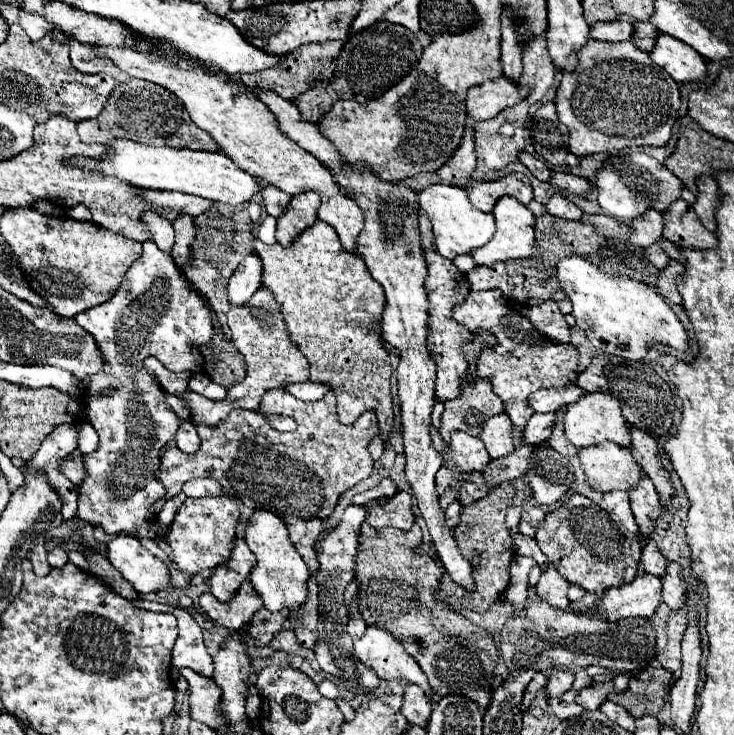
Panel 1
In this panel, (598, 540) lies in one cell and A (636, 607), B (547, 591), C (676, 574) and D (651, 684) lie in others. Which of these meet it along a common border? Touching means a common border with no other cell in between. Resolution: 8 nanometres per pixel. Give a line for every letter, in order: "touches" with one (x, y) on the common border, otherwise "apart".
A: touches (621, 585)
B: touches (559, 573)
C: apart
D: apart

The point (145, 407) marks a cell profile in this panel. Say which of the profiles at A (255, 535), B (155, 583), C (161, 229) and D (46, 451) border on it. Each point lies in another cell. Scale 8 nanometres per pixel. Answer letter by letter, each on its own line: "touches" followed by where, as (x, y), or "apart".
A: apart
B: touches (128, 534)
C: touches (158, 246)
D: touches (77, 501)

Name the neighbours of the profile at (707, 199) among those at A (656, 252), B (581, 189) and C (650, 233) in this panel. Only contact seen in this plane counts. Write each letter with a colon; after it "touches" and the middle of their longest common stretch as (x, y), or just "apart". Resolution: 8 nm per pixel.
A: apart
B: apart
C: apart

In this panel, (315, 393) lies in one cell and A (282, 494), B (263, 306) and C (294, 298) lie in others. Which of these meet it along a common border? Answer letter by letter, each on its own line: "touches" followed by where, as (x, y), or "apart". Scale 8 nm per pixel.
A: touches (302, 399)
B: touches (295, 383)
C: touches (320, 383)

